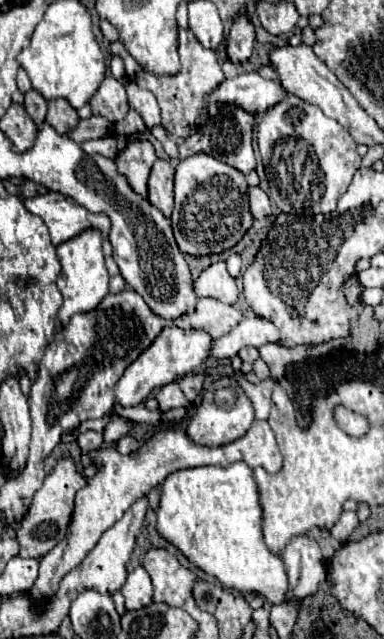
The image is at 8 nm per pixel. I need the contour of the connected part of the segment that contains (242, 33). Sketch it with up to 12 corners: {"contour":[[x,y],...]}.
{"contour":[[245,16],[233,22],[227,60],[245,64],[255,46],[253,26]]}

